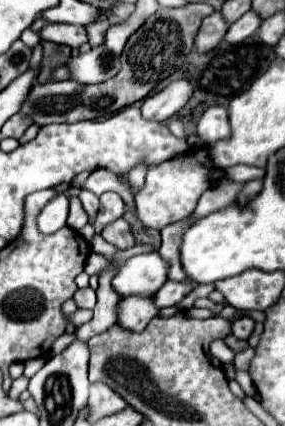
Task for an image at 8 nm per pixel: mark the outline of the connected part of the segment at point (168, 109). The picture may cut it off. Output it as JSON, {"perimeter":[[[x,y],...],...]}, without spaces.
{"perimeter":[[[174,80],[164,90],[144,98],[142,116],[146,120],[164,122],[186,106],[186,102],[192,98],[192,92],[194,92],[194,86],[188,80]]]}

